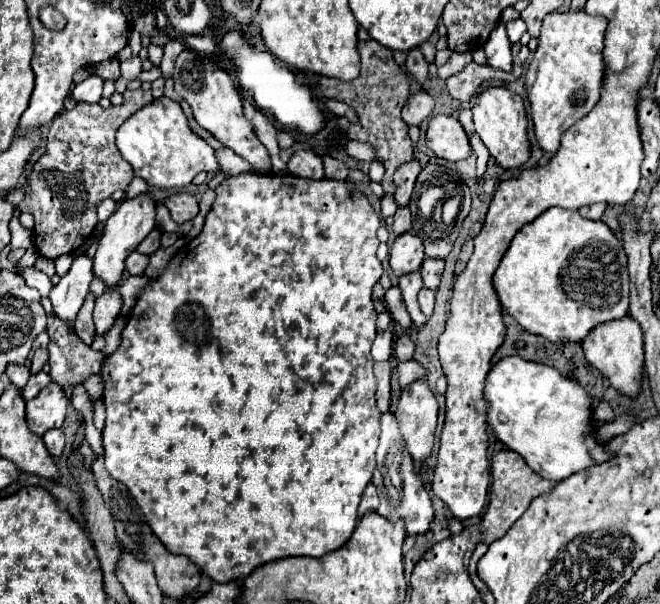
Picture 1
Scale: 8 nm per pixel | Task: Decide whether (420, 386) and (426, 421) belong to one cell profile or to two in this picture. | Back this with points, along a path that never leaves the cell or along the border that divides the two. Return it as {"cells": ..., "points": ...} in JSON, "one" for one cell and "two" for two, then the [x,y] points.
{"cells":"one","points":[[427,404]]}

